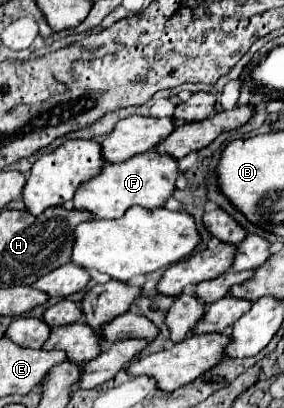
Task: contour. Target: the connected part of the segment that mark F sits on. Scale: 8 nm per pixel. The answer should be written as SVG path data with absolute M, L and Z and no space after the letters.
M152 149L128 161L110 163L104 167L104 171L100 171L100 175L96 175L96 179L88 179L88 183L82 183L80 191L76 191L74 195L74 209L88 211L100 219L118 219L132 205L156 209L162 207L162 203L174 193L178 177L178 161L170 155L160 155Z

